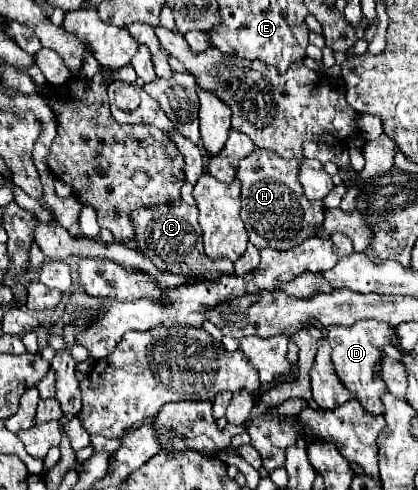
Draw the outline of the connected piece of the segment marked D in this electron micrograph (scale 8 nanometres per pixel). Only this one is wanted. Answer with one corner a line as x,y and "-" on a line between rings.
357,321
353,327
329,327
327,341
333,349
331,361
337,377
341,383
355,393
355,399
361,403
361,407
371,413
371,415
383,415
385,407
381,403
381,395
387,391
385,381
379,375
381,367
381,347
389,343
389,331
393,331
391,325
381,323
381,321

